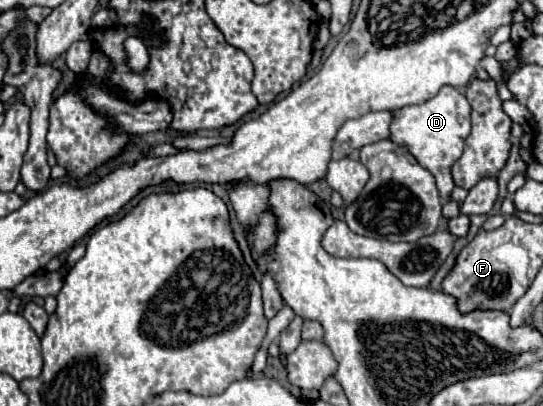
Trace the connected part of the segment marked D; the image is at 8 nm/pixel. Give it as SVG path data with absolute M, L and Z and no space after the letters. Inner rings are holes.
M441 88L439 94L423 104L417 106L405 106L397 110L397 118L391 124L391 140L397 144L403 144L409 148L409 152L417 158L417 162L429 170L435 180L441 198L451 200L451 190L453 190L453 176L451 176L451 166L455 160L463 154L463 144L465 138L471 132L471 106L457 88Z

